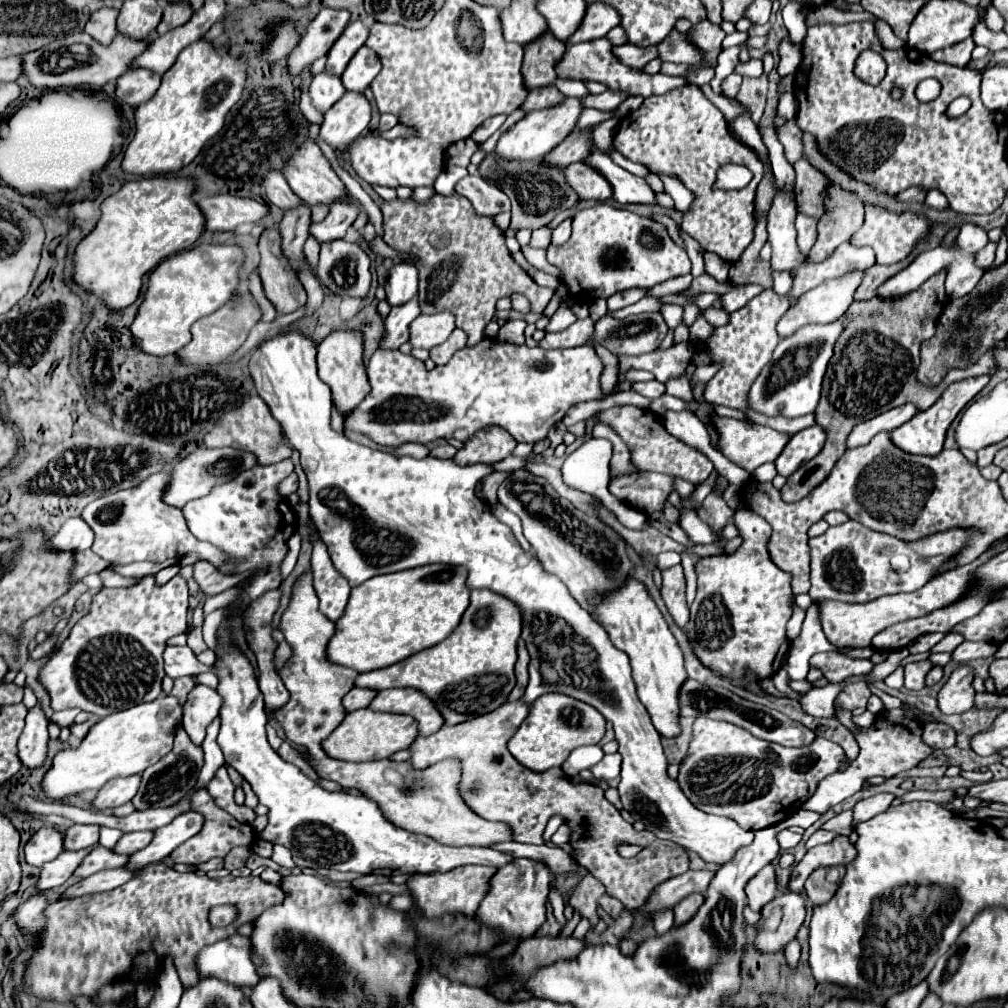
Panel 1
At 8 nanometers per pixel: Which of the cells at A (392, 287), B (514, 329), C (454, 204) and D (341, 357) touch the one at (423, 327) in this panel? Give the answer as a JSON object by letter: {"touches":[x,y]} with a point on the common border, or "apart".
{"A":"apart","B":"apart","C":{"touches":[442,311]},"D":"apart"}

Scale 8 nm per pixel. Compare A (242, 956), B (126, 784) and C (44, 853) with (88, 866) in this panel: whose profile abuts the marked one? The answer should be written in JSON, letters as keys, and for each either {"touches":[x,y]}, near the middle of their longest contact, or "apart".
{"A":"apart","B":"apart","C":"apart"}

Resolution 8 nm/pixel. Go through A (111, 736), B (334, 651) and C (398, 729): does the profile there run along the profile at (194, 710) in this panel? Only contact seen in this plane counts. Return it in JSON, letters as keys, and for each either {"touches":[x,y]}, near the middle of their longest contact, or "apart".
{"A":{"touches":[182,713]},"B":"apart","C":"apart"}

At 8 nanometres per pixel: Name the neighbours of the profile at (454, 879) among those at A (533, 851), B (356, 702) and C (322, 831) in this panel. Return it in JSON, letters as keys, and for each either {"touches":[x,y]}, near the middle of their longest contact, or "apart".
{"A":"apart","B":"apart","C":{"touches":[455,868]}}

